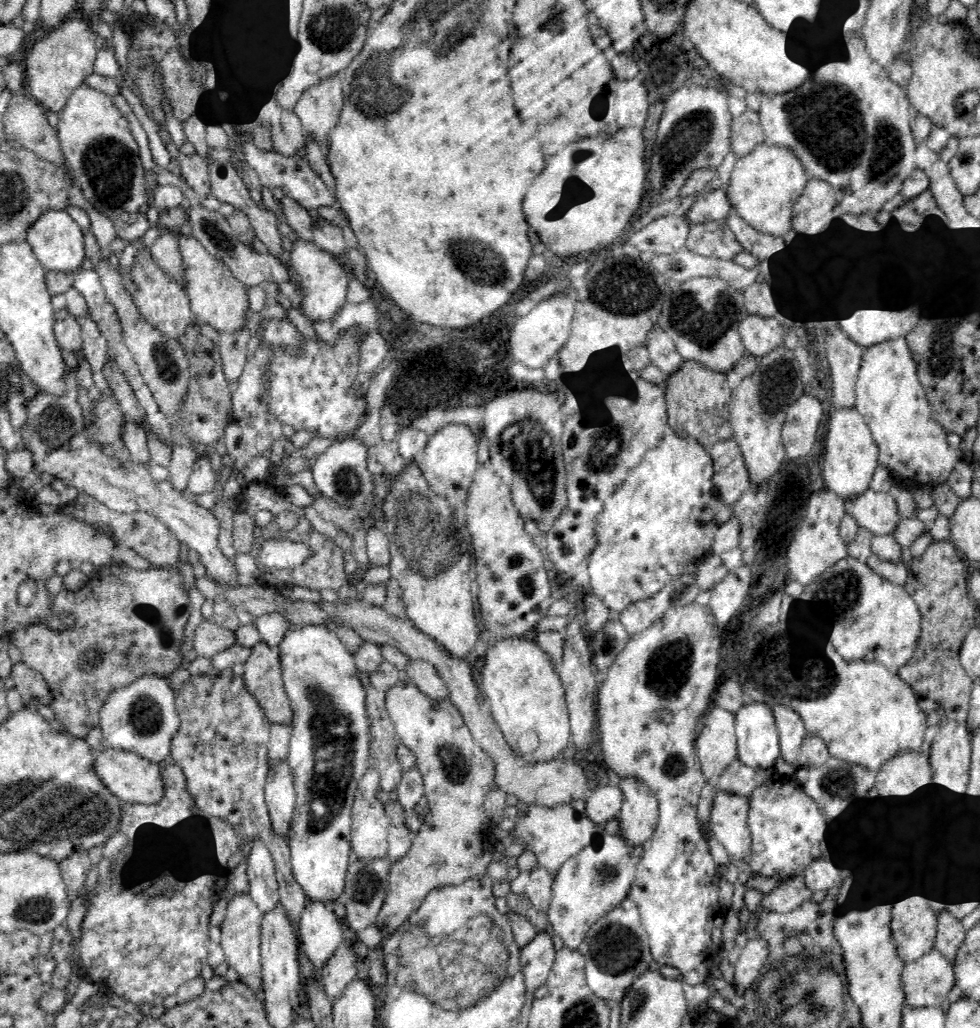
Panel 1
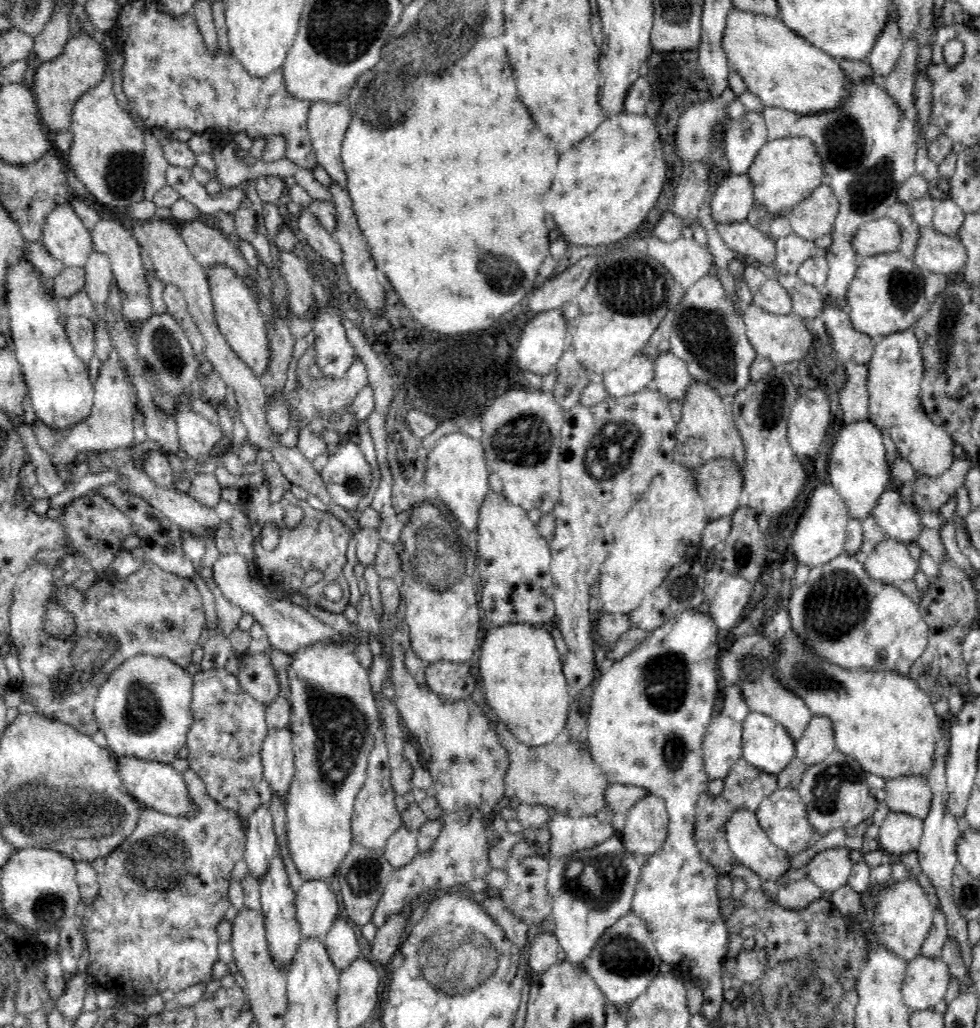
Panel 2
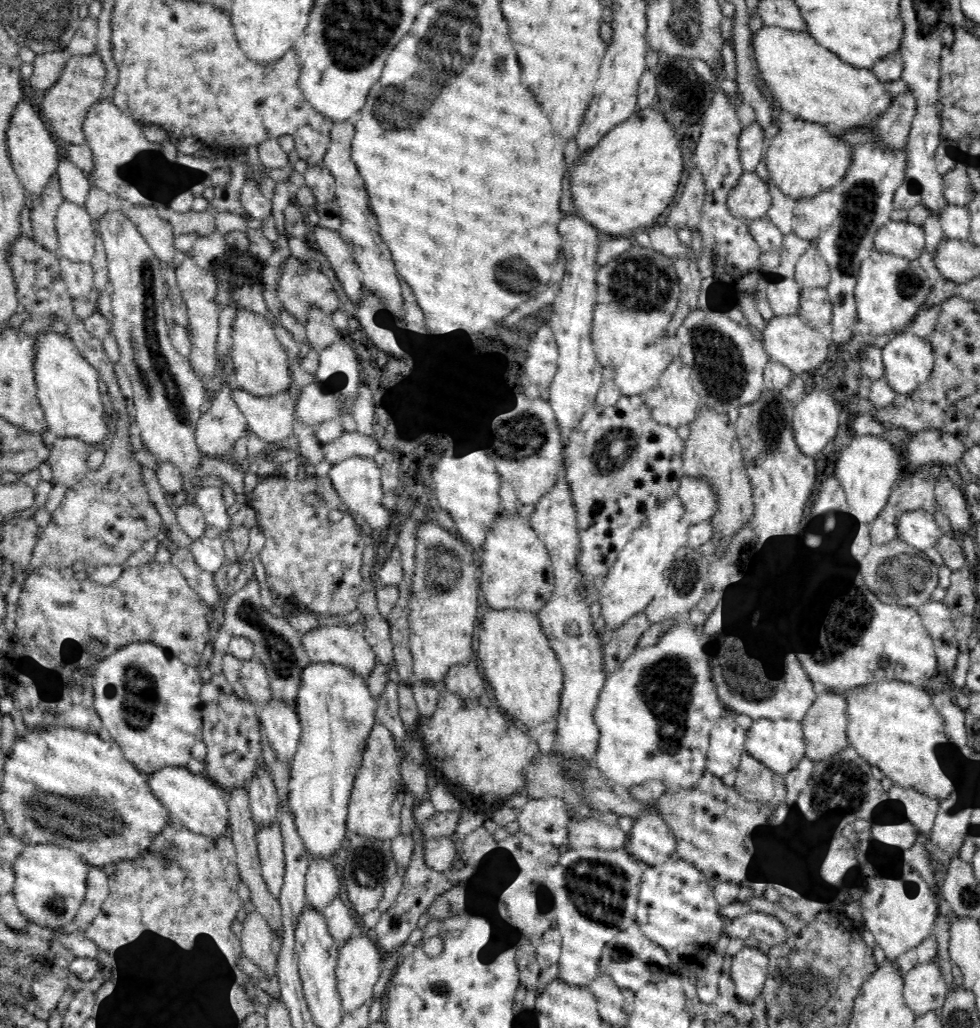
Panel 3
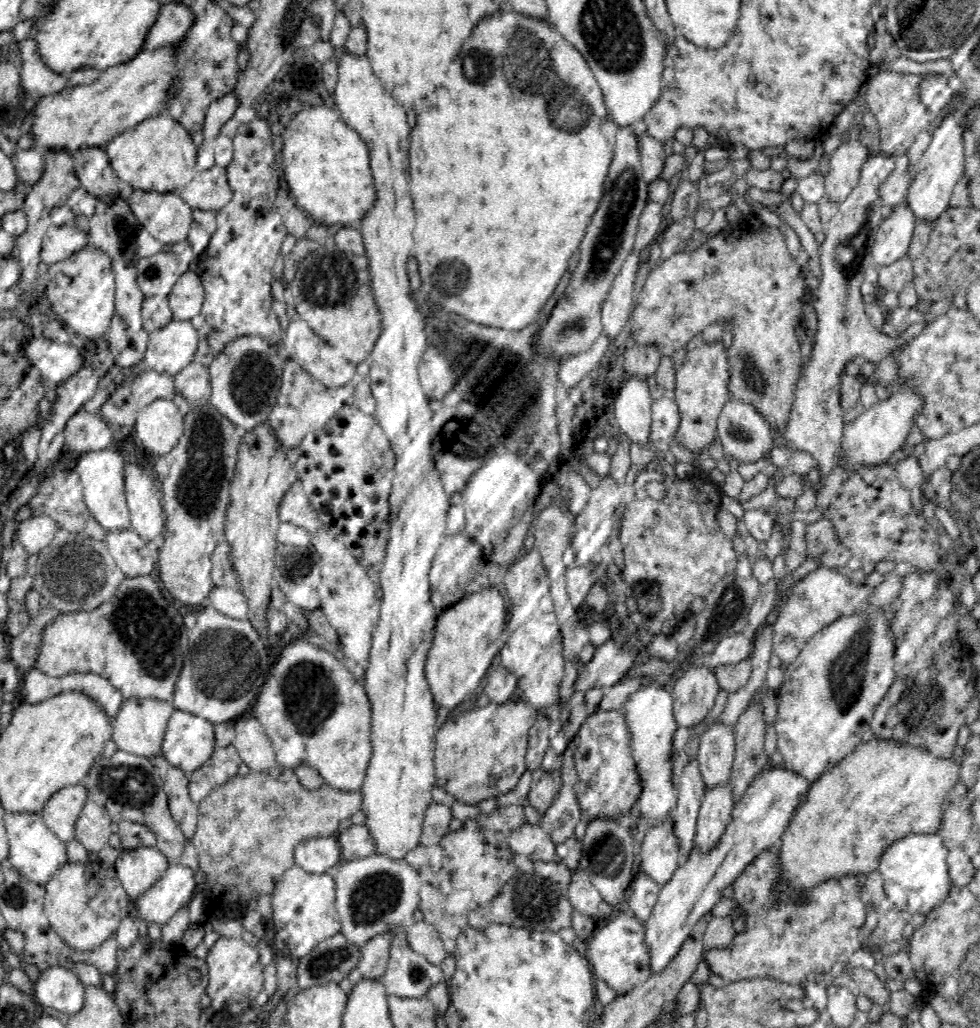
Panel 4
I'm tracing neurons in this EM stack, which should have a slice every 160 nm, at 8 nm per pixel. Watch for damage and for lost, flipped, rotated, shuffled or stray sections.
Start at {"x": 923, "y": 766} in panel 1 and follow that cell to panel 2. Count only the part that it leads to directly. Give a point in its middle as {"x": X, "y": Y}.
{"x": 910, "y": 795}

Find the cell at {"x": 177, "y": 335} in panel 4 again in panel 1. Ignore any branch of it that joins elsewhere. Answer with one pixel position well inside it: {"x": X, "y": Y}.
{"x": 760, "y": 336}

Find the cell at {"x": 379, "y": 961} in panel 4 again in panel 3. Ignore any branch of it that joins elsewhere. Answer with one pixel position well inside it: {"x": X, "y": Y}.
{"x": 610, "y": 1001}

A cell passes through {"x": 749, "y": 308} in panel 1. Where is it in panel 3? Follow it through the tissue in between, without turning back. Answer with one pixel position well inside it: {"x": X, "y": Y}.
{"x": 783, "y": 296}

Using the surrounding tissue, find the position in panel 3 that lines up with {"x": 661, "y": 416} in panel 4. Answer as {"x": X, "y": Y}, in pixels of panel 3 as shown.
{"x": 318, "y": 416}

